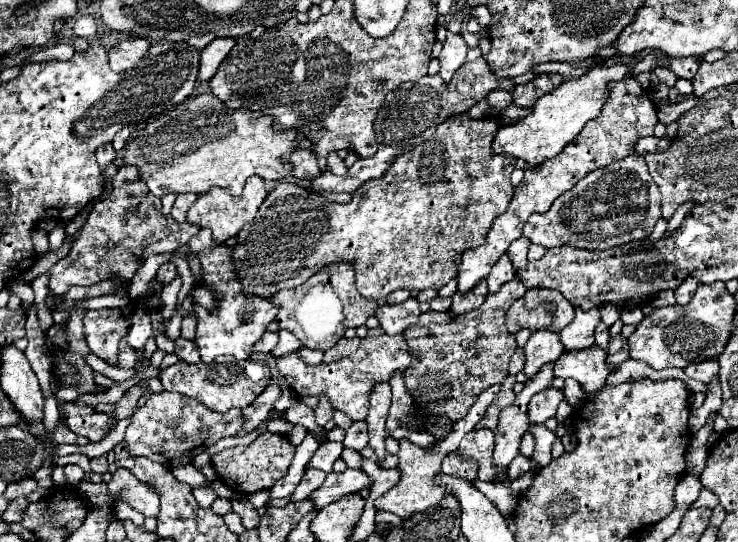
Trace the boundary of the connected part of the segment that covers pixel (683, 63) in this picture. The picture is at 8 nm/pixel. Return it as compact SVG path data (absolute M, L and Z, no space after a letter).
M669 58L669 68L675 72L677 78L685 78L691 80L697 72L701 62L697 62L697 58Z

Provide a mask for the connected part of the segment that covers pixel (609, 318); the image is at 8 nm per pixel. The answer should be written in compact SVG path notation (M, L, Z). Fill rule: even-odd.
M615 304L601 306L601 322L603 324L613 324L617 318L619 318L619 308Z

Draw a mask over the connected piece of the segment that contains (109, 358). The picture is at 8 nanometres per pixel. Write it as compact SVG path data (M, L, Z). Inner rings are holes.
M89 310L85 316L85 338L91 352L103 358L107 364L117 360L119 340L127 334L129 324L125 324L119 310Z

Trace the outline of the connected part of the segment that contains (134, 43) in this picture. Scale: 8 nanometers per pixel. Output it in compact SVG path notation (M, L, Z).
M131 38L131 40L123 40L117 46L113 46L109 50L109 64L115 72L123 72L129 70L133 66L137 66L137 62L147 54L149 50L149 42L141 40L141 38Z

